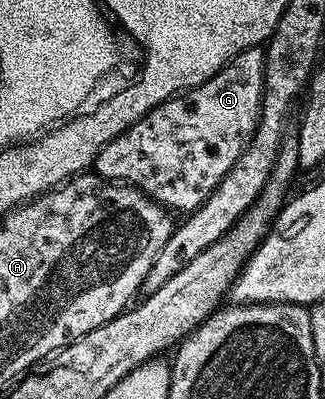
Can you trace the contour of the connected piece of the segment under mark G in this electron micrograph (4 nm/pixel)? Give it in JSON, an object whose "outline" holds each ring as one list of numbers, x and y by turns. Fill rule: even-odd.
{"outline":[[260,44,248,47,242,53,235,54,217,74,204,78,200,85,195,86,193,90,177,93,176,97,168,98,162,104,155,106,146,116,137,118,131,124,128,124,132,126,125,125,123,127,125,130,113,142,106,143,104,147,101,145,97,149,94,163,95,173,99,174,101,178,106,178,113,182,135,186,145,196,151,198,153,202,156,202,169,212,175,212,175,210,184,210,183,212,197,210,208,199,210,192,214,192,214,188,218,188,222,176,226,176,226,172,230,172,230,168,234,168,234,164,242,156,246,144,250,144,250,140,254,136,254,128,260,119,262,96,264,95,264,51,265,47]]}

